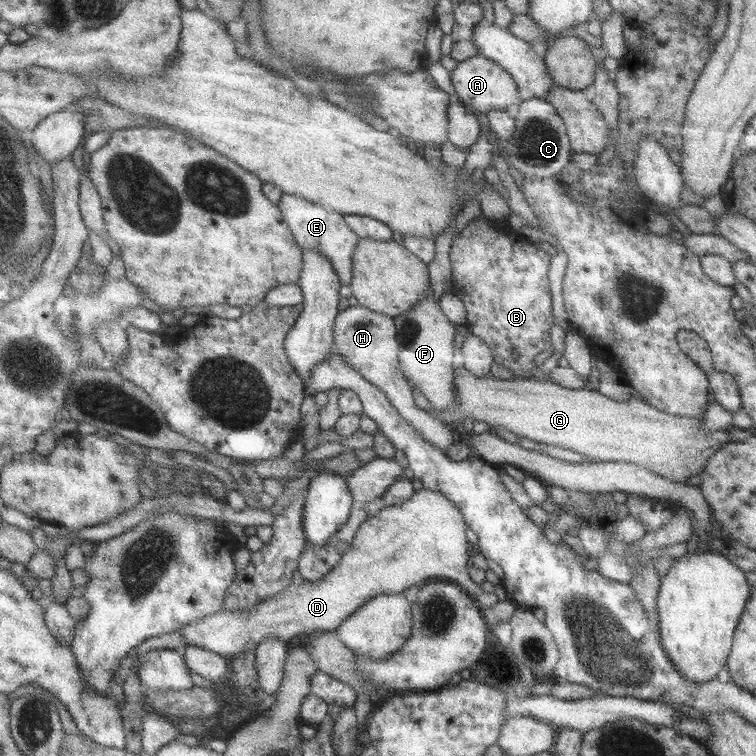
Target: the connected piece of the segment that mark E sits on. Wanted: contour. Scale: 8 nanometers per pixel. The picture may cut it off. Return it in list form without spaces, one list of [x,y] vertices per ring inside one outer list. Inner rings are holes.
[[[288,193],[285,194],[279,205],[288,219],[288,224],[295,231],[300,246],[303,246],[305,250],[309,250],[309,248],[319,250],[325,258],[334,263],[336,273],[340,275],[343,285],[351,286],[356,276],[355,252],[362,237],[349,225],[345,214]]]

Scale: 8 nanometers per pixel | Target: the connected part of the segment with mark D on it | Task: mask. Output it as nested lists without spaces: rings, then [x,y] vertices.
[[[424,487],[406,502],[388,505],[380,512],[370,516],[358,529],[351,549],[343,554],[337,567],[318,582],[305,581],[298,585],[292,583],[284,592],[253,606],[245,612],[220,612],[192,622],[183,628],[184,641],[187,646],[196,645],[223,654],[230,659],[244,652],[250,645],[258,648],[267,638],[281,638],[292,645],[300,637],[315,630],[338,630],[351,616],[359,612],[364,605],[380,594],[402,594],[413,586],[424,585],[428,580],[452,582],[464,587],[482,608],[488,608],[499,600],[495,592],[482,591],[480,584],[468,576],[468,560],[470,560],[470,544],[466,538],[466,521],[463,512],[442,491]]]

